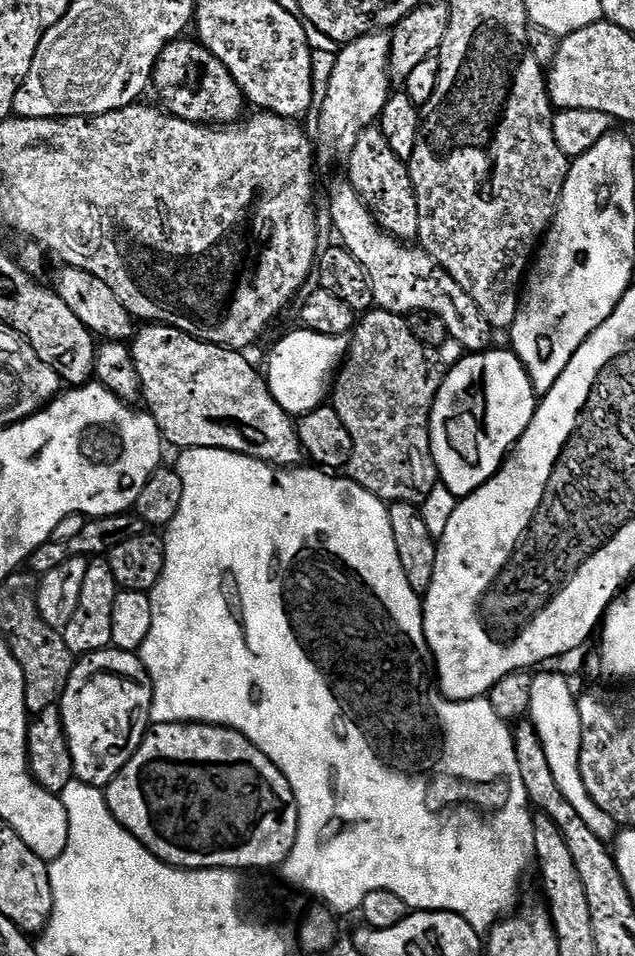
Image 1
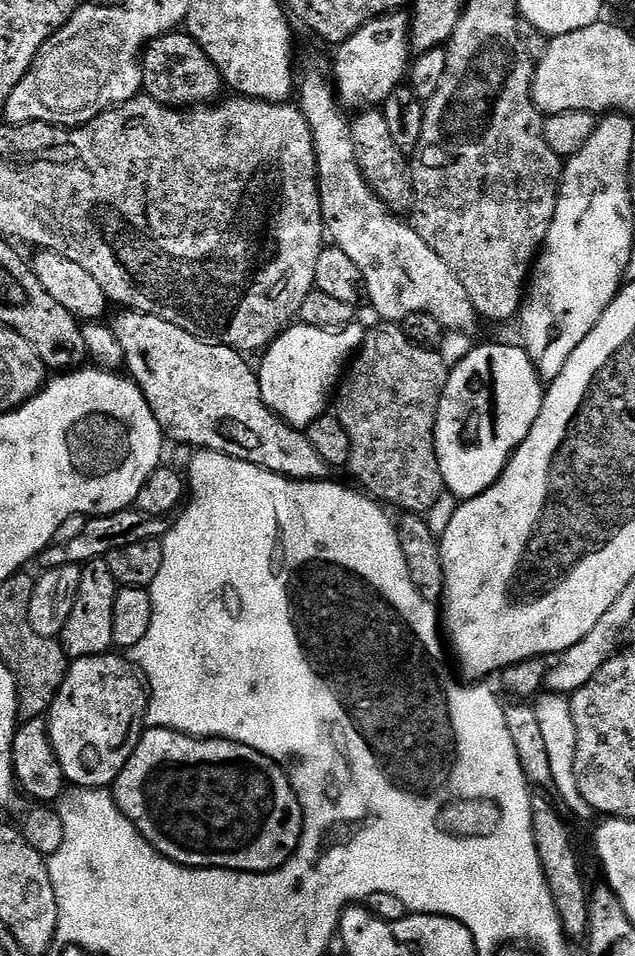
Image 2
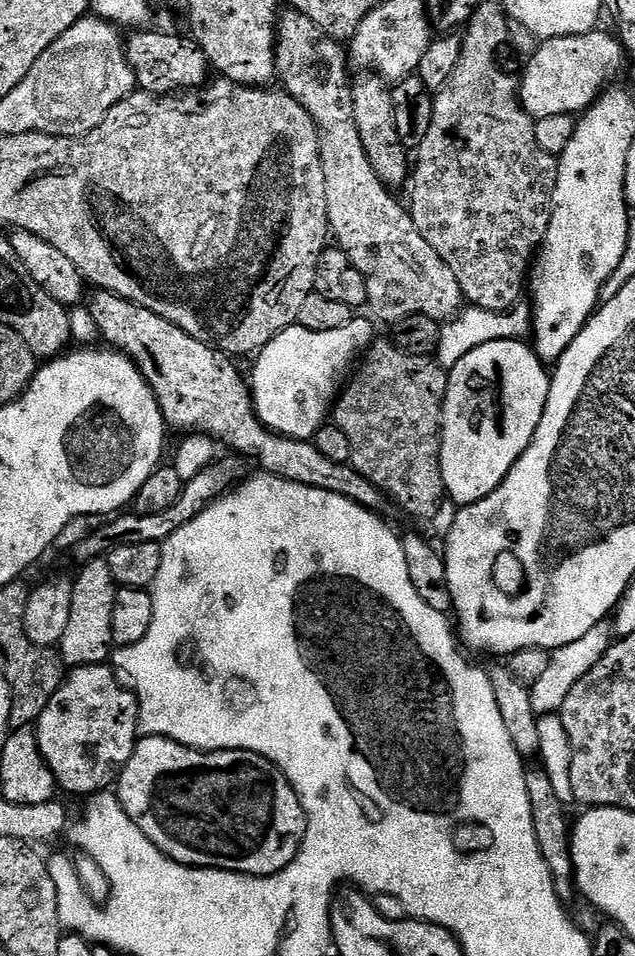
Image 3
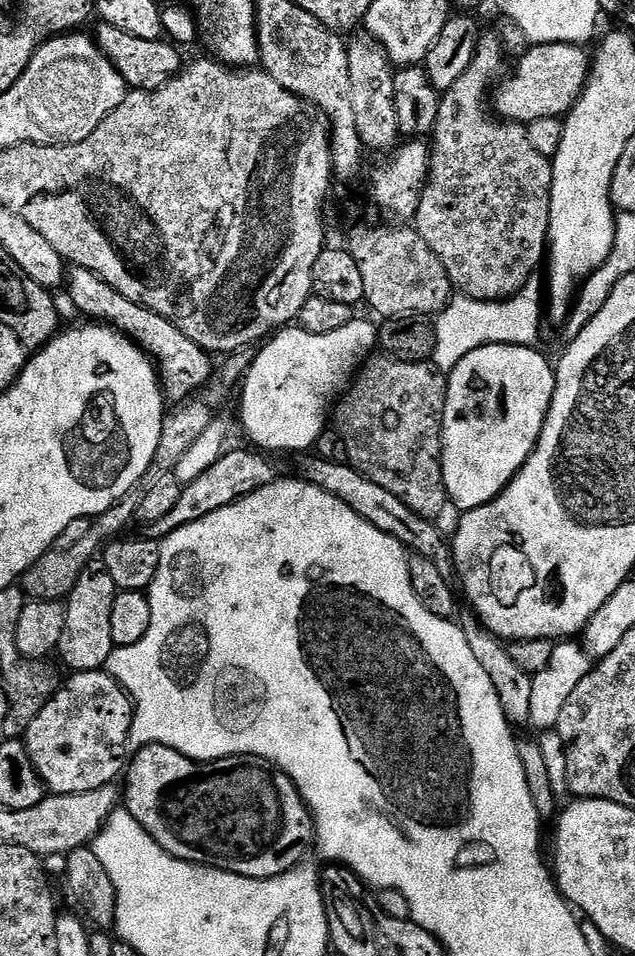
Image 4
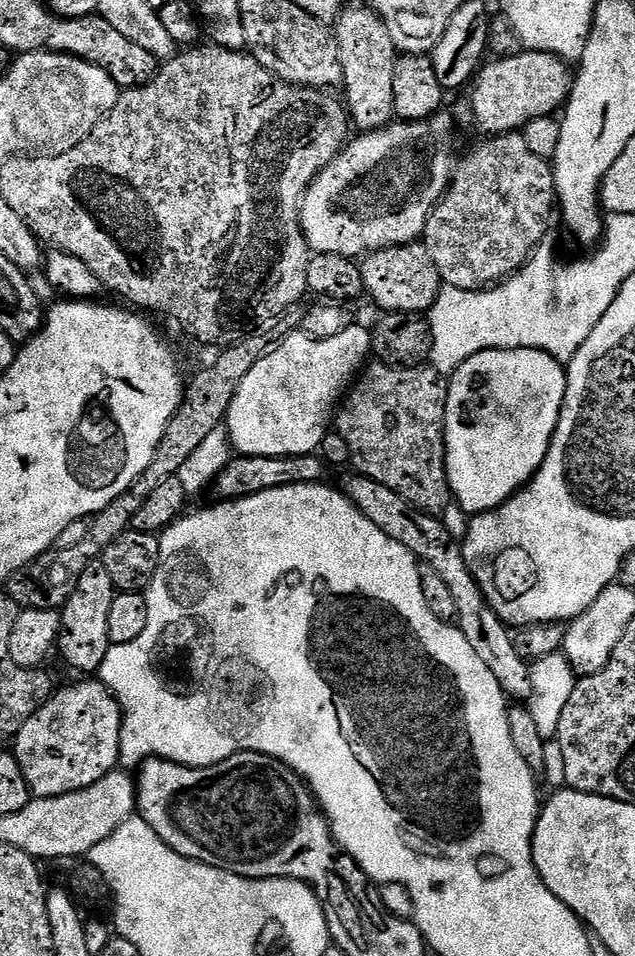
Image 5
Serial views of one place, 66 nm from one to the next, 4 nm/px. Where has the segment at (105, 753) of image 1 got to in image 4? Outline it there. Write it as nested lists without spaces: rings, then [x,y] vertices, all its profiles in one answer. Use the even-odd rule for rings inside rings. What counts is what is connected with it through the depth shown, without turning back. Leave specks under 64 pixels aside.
[[[107,671],[74,672],[61,683],[60,688],[42,706],[42,714],[30,722],[28,731],[22,739],[28,745],[32,754],[32,761],[44,780],[44,787],[49,793],[86,794],[90,790],[98,790],[102,786],[121,779],[126,768],[126,761],[130,756],[130,730],[132,729],[132,713],[134,705],[128,691],[118,681],[108,675]]]

